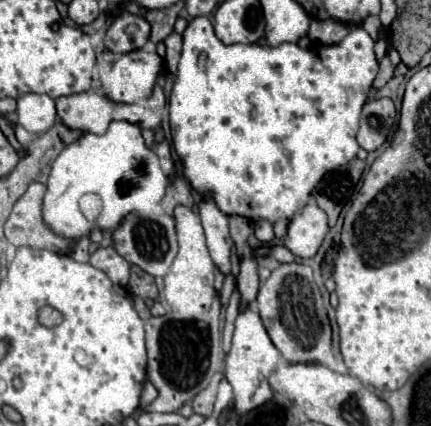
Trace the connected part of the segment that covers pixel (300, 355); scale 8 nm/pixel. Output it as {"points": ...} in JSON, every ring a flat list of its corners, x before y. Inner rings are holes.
{"points":[[282,263,260,285,256,307,276,349,292,363,322,363,332,353,332,329,320,293,312,287,312,269,302,263]]}

